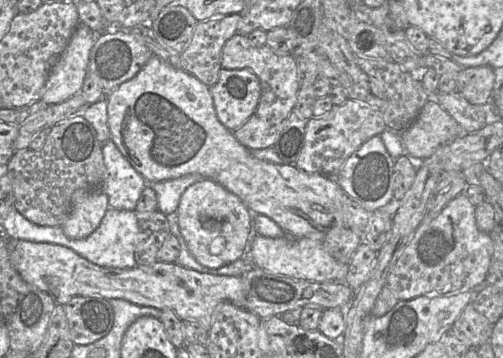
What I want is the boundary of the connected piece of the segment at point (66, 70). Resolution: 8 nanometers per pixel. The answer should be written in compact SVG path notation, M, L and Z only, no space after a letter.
M79 22L47 77L41 95L43 102L59 104L81 92L88 72L90 51L99 33L104 32L94 32Z

